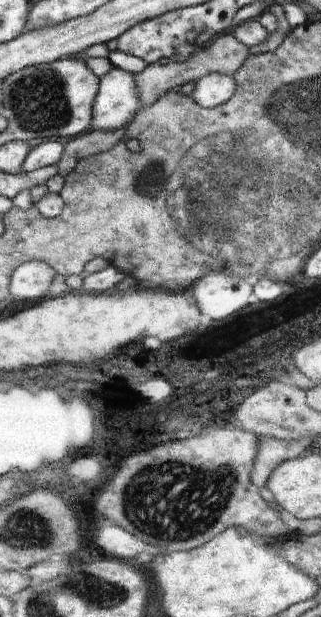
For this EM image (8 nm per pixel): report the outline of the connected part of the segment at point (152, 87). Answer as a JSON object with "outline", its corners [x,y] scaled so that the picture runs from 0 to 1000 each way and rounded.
{"outline":[[[729,55],[682,57],[642,78],[601,89],[583,100],[526,100],[517,105],[464,104],[464,107],[433,120],[424,120],[439,154],[445,157],[445,173],[461,169],[486,167],[502,157],[517,154],[530,146],[558,144],[589,131],[614,133],[626,125],[651,118],[673,117],[682,120],[732,123],[754,104],[779,89],[769,73],[741,66]]]}

